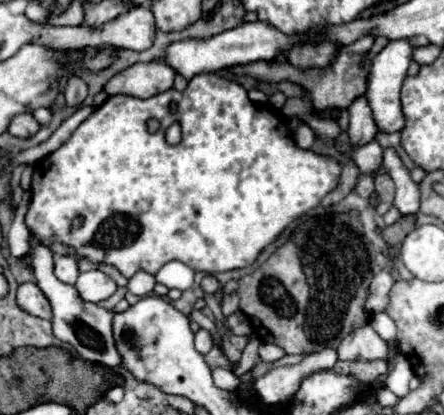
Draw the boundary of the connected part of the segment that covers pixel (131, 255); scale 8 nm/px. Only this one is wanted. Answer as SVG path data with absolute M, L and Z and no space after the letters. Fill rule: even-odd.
M199 74L195 76L189 86L183 92L177 92L175 88L151 96L147 100L139 100L133 96L109 96L99 108L95 108L95 112L71 134L71 138L59 146L55 152L51 152L49 156L45 156L43 160L39 160L35 164L35 172L33 172L33 180L31 180L31 204L29 210L25 214L25 224L27 230L33 236L39 236L39 240L43 240L43 244L47 244L47 248L55 242L61 242L67 248L73 248L73 258L77 262L81 262L83 258L91 260L93 264L111 264L115 266L125 278L131 278L137 270L145 270L149 274L157 274L159 268L171 260L179 260L183 264L187 264L189 268L193 268L195 272L225 272L225 270L233 270L233 268L245 268L249 264L253 264L259 256L259 252L271 244L285 228L289 222L293 222L295 218L303 216L307 210L319 206L319 202L323 200L325 194L329 194L337 182L339 182L339 174L341 174L341 166L325 156L313 154L311 150L301 150L297 148L297 144L291 140L289 136L289 128L275 118L275 114L271 114L269 110L263 110L261 106L255 106L249 98L243 86L239 86L237 82L229 82L221 76L215 74ZM169 102L177 102L179 110L177 114L169 112ZM149 118L157 118L161 122L161 128L155 134L147 132L147 120ZM173 122L181 124L183 130L183 140L177 146L169 146L165 142L165 130L173 124ZM81 218L81 226L73 226L73 220Z

